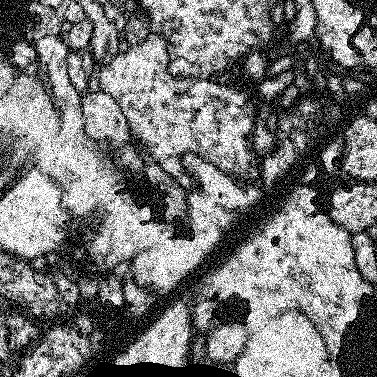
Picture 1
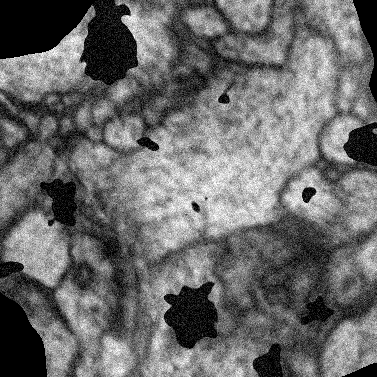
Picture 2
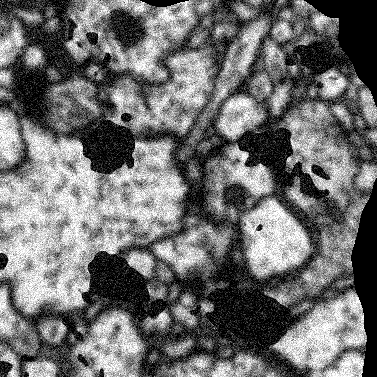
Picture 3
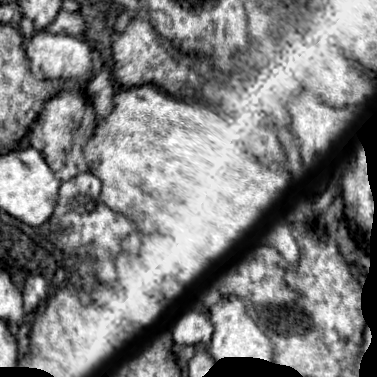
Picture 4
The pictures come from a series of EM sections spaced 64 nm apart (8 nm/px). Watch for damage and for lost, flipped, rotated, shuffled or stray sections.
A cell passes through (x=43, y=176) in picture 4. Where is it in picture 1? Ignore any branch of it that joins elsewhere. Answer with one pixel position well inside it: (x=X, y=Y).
(x=24, y=224)

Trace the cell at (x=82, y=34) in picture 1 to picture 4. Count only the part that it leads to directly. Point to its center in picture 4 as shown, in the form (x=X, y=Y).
(x=40, y=6)

